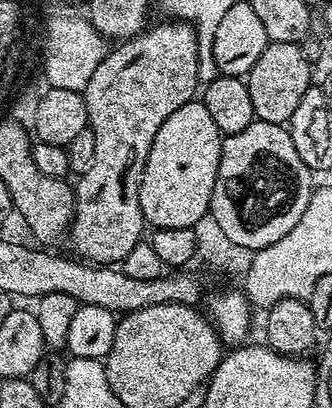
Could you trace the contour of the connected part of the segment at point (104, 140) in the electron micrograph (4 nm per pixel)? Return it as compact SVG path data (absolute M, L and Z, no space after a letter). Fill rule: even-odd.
M186 22L170 23L172 24L158 24L155 28L153 26L147 27L145 30L139 32L137 36L132 36L128 40L115 43L109 49L103 61L100 62L100 66L93 71L92 78L89 79L87 88L84 91L88 126L92 130L92 134L96 134L96 158L92 162L92 167L88 169L88 174L77 177L76 187L74 188L74 219L68 233L68 241L70 240L71 246L74 247L73 255L81 258L83 261L92 264L118 266L121 265L124 258L128 258L128 254L132 251L132 246L143 243L144 232L142 236L142 228L144 229L144 221L142 211L140 210L140 182L144 174L148 150L152 150L152 138L156 138L156 130L160 130L160 126L164 126L165 120L174 111L180 110L180 106L184 106L189 100L195 99L196 93L199 91L200 83L197 76L197 34L195 29Z

